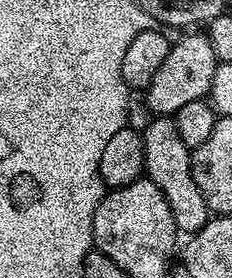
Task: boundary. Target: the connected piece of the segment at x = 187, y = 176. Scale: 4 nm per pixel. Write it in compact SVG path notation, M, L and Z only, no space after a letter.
M158 116L153 119L147 130L142 134L142 147L144 148L144 160L146 168L145 177L156 184L156 188L160 188L160 192L164 196L164 200L168 200L168 208L172 212L172 220L174 221L174 229L179 235L189 236L200 232L200 228L204 228L204 224L211 218L210 209L206 206L204 196L200 196L200 188L196 188L196 180L192 176L192 150L184 144L184 140L180 138L180 132L177 125L169 117Z

